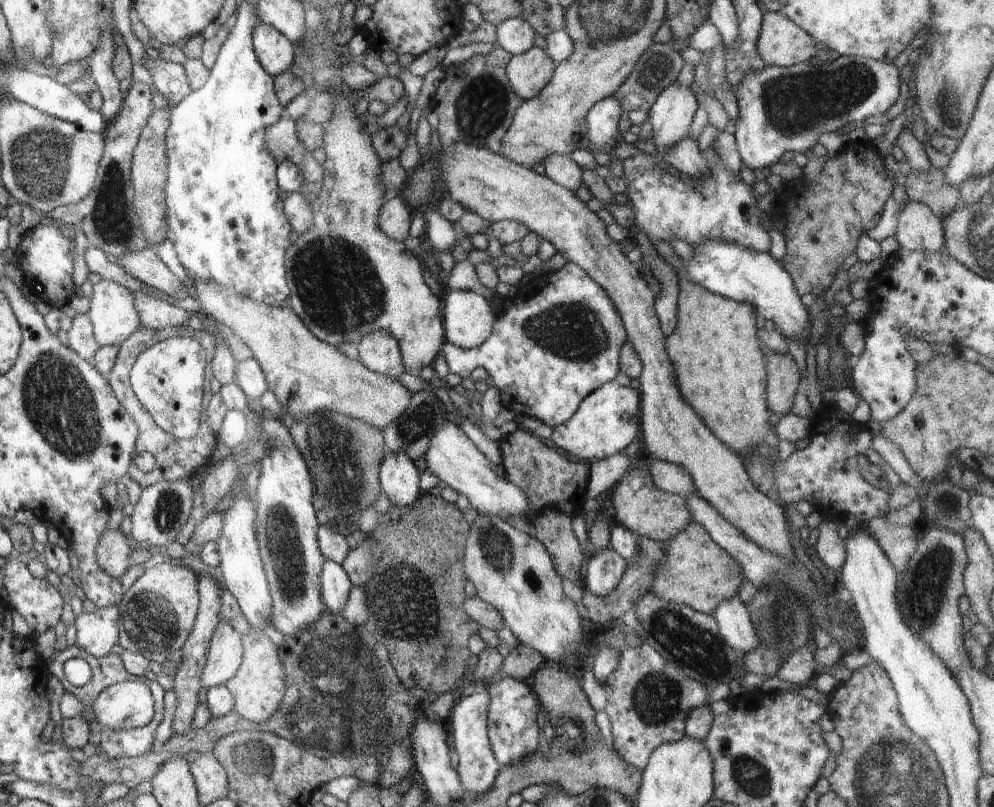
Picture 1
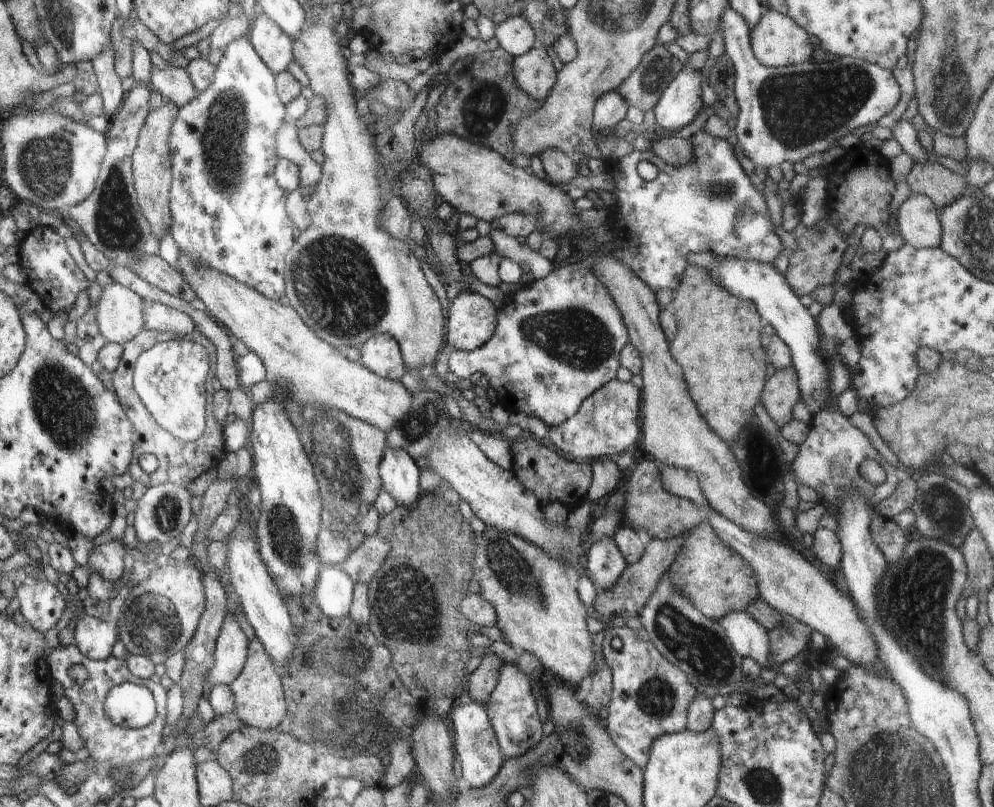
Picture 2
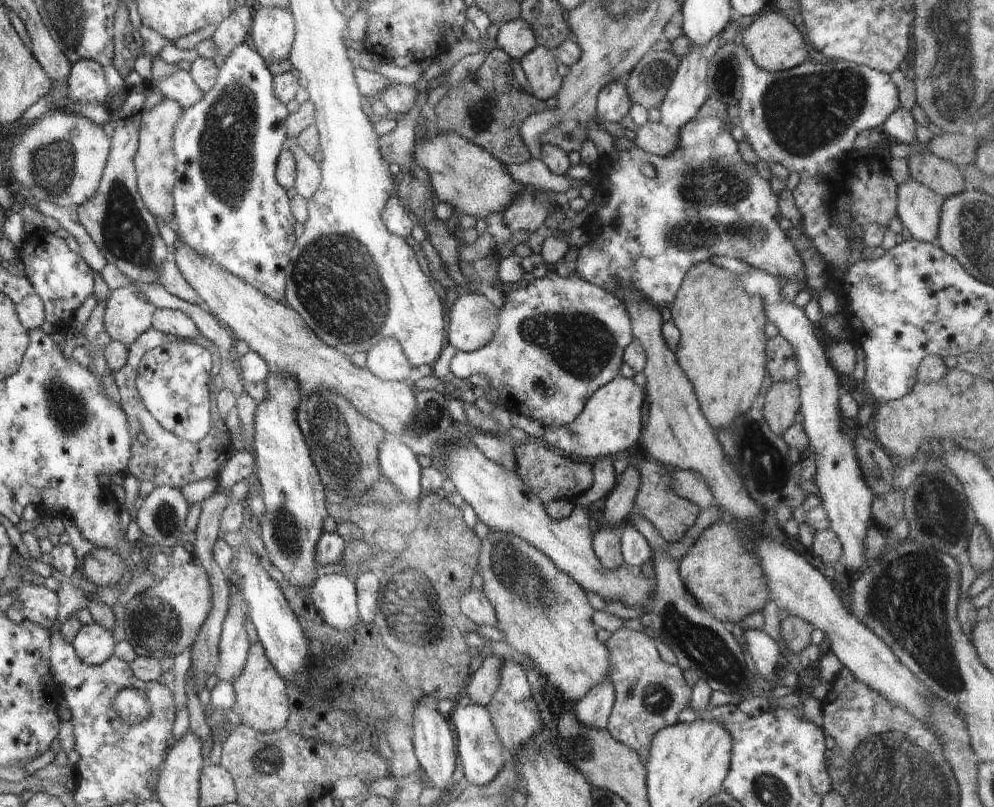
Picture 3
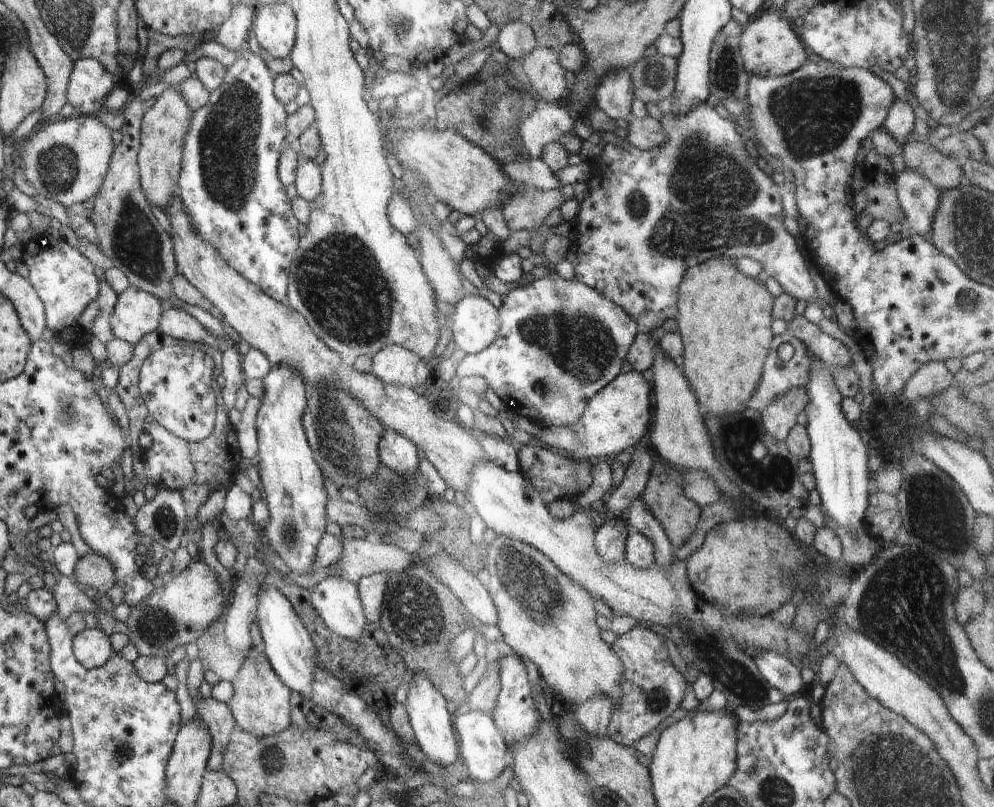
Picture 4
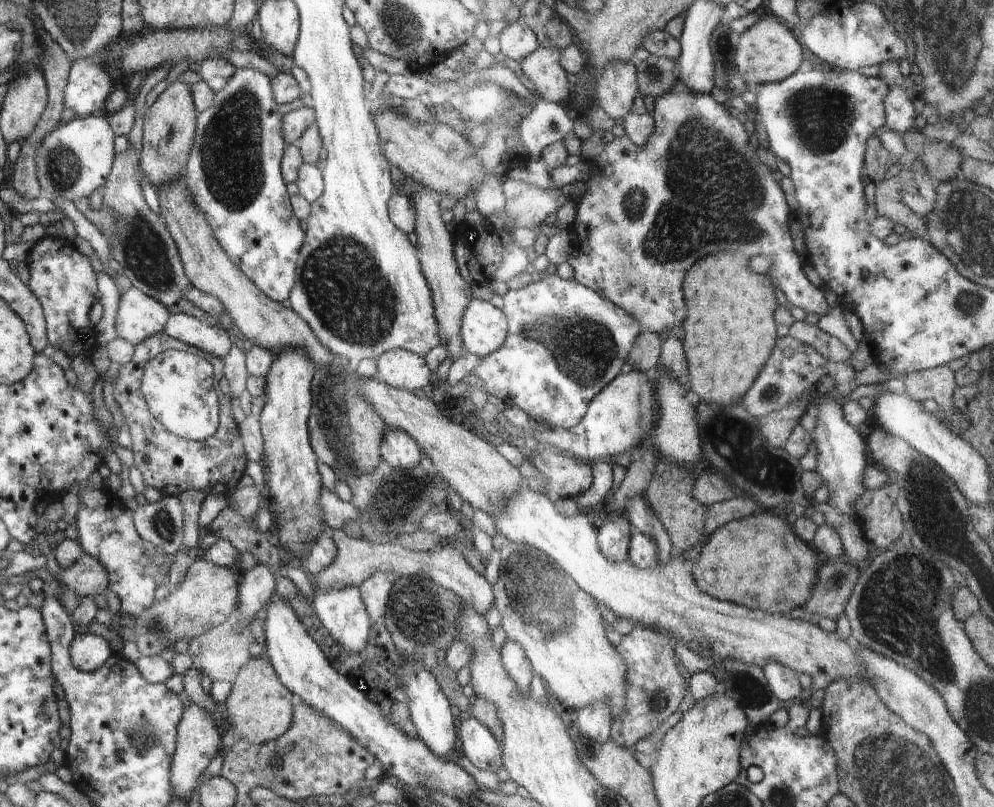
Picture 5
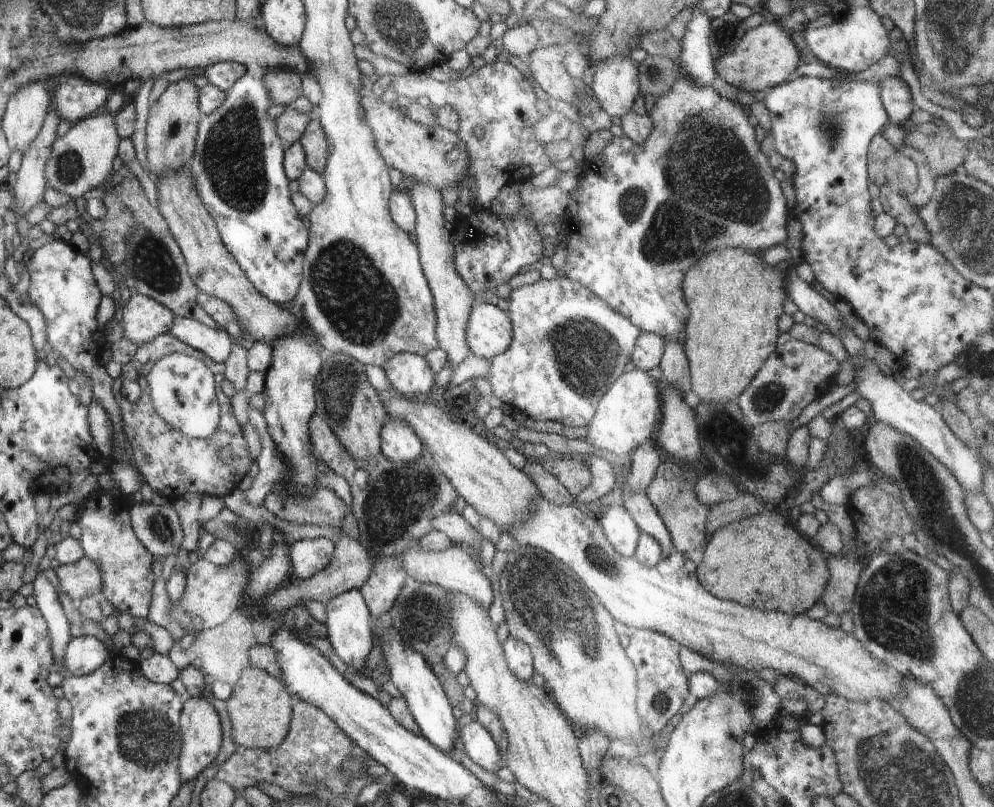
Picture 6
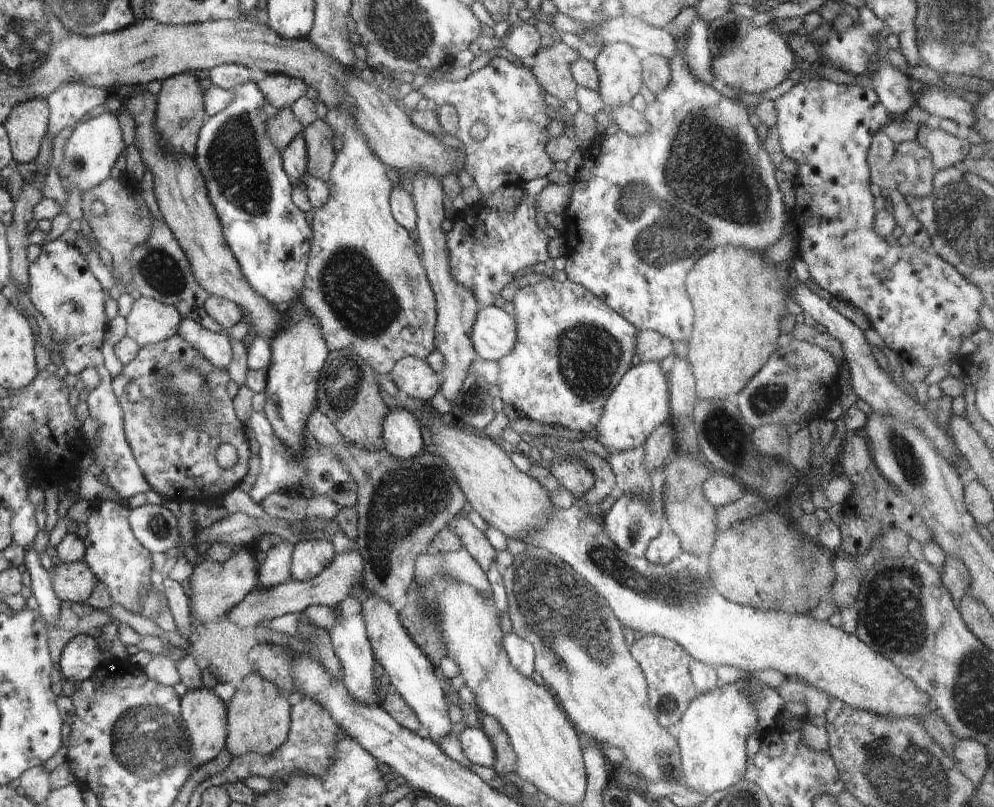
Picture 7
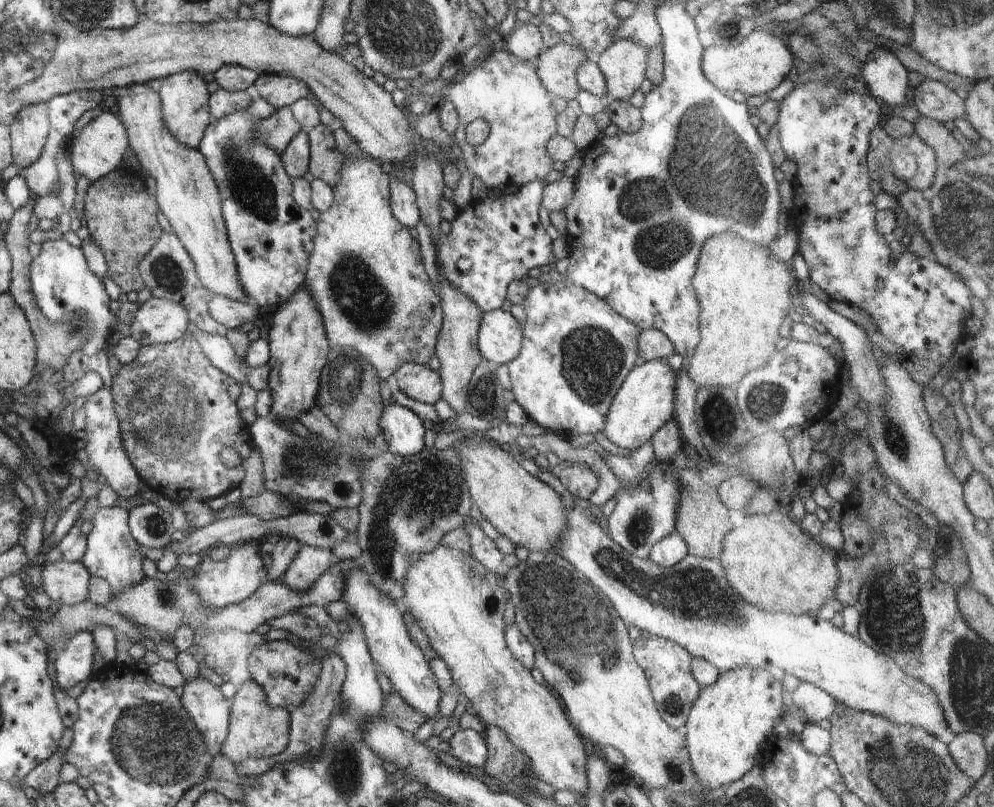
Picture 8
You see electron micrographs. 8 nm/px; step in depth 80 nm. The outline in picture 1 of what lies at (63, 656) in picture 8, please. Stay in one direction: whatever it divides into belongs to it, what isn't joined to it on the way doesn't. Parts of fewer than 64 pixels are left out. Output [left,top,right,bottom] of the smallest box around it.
[74,605,121,657]

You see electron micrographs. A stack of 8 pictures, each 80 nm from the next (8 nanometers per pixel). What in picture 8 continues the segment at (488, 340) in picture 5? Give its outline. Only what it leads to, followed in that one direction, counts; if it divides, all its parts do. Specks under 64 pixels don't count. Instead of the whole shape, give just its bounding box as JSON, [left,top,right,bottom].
[478,309,523,365]

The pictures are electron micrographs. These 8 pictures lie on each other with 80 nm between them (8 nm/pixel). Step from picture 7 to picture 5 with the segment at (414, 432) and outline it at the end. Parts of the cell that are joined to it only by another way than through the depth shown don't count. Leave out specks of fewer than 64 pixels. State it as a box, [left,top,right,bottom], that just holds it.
[380,429,422,469]

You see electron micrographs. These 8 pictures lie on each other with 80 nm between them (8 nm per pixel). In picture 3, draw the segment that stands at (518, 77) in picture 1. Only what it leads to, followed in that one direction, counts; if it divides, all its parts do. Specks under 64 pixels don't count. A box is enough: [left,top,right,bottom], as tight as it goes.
[520,45,563,103]

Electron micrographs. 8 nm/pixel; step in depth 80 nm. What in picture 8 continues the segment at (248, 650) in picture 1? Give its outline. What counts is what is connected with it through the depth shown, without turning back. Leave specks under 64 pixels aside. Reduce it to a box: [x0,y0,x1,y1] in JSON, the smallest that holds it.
[220,680,289,765]

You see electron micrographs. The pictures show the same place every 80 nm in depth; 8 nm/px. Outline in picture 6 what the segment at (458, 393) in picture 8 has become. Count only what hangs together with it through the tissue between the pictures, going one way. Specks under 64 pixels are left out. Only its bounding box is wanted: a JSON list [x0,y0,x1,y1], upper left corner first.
[410,183,477,369]

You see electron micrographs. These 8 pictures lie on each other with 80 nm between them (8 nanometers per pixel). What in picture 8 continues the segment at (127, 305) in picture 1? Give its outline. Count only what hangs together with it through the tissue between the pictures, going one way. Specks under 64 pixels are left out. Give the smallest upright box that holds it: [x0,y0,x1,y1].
[131,297,190,345]

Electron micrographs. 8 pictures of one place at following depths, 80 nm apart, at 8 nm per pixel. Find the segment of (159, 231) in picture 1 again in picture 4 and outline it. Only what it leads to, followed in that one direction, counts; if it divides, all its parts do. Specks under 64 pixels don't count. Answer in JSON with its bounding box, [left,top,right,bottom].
[138,86,192,210]

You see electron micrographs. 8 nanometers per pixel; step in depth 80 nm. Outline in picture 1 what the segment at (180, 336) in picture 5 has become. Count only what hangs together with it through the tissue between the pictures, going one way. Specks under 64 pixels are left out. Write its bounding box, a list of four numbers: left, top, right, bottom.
[134,291,190,330]

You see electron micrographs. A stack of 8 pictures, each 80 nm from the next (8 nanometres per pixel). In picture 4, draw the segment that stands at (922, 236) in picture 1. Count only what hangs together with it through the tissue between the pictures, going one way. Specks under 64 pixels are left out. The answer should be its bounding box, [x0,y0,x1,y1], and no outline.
[896,168,941,241]

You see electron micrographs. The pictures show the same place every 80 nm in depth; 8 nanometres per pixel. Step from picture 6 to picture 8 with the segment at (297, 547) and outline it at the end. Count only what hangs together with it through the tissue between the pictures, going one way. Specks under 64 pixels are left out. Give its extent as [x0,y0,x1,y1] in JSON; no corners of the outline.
[278,545,334,593]

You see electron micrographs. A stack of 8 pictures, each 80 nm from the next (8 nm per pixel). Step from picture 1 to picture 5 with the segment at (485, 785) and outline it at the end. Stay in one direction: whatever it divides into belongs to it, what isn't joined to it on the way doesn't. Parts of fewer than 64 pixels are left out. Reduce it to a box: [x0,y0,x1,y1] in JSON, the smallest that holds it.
[458,715,503,772]

